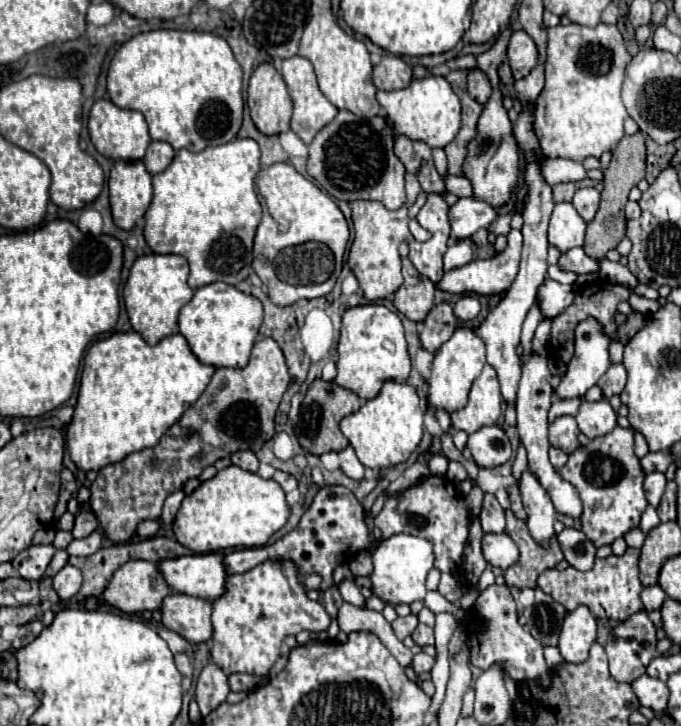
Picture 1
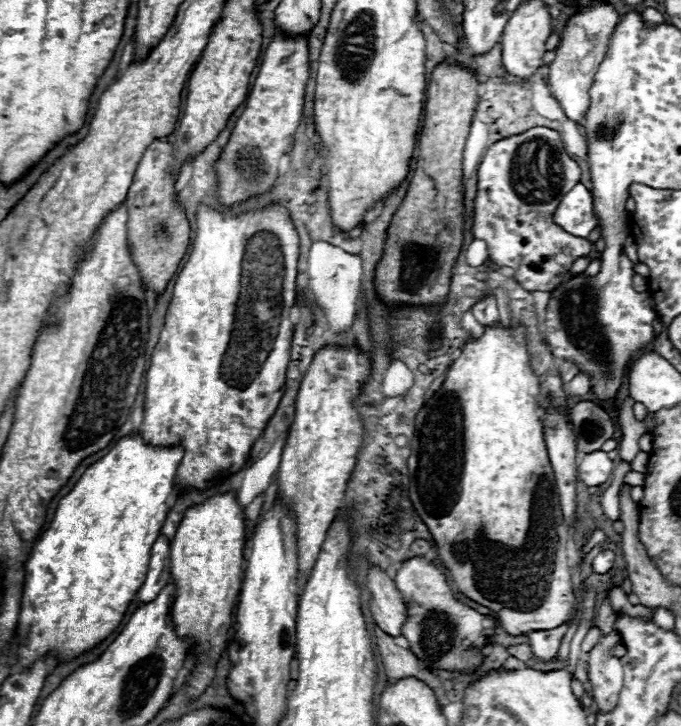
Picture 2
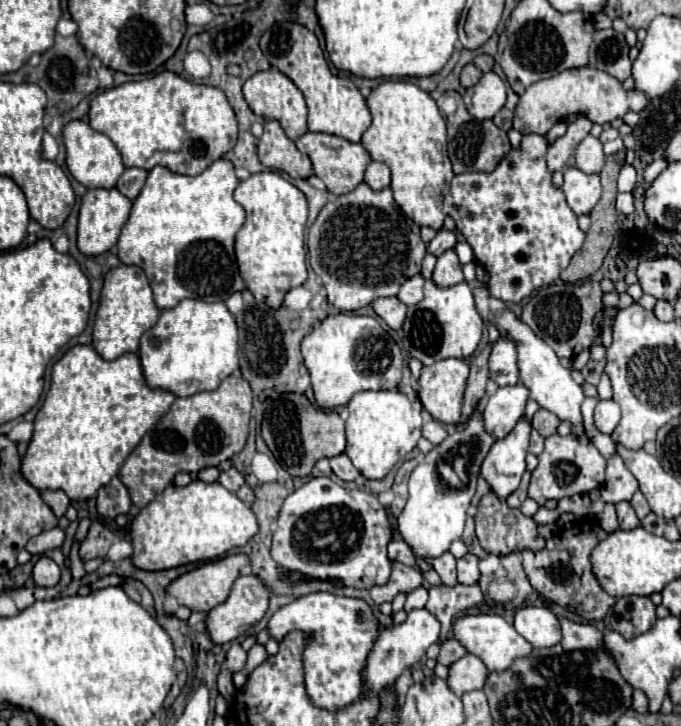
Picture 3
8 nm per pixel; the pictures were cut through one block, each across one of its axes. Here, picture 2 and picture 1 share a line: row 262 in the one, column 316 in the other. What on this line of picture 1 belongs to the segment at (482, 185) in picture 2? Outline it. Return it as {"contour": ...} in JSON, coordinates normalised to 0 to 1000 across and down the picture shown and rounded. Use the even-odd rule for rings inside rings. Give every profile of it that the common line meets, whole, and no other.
{"contour":[[[476,669],[467,675],[464,686],[458,689],[458,697],[443,711],[438,727],[423,733],[417,741],[411,741],[396,752],[358,755],[358,758],[344,758],[329,763],[332,791],[364,788],[396,769],[423,769],[435,774],[443,791],[458,791],[458,788],[470,791],[473,793],[470,813],[482,813],[485,807],[490,807],[488,788],[496,782],[499,771],[505,774],[520,760],[543,755],[543,738],[540,738],[540,725],[535,713],[537,713],[537,705],[514,675],[508,675],[505,669]]]}

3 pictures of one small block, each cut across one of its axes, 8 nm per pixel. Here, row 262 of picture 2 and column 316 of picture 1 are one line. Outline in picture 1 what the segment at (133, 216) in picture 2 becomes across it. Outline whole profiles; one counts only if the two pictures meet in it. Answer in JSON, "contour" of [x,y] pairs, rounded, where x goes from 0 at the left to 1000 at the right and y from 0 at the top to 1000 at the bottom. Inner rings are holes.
{"contour":[[[499,152],[496,160],[476,174],[464,190],[458,193],[458,198],[452,201],[452,240],[458,245],[464,245],[464,251],[493,275],[508,275],[508,278],[520,278],[520,275],[555,275],[561,278],[570,289],[584,289],[593,275],[593,229],[590,223],[581,218],[579,207],[579,185],[570,176],[570,171],[564,168],[561,160],[546,160],[546,163],[529,163],[511,152]]]}

